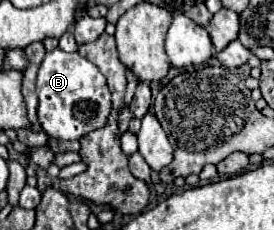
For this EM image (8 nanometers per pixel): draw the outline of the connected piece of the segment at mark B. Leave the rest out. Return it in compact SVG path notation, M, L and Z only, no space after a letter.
M62 49L48 51L40 65L36 87L40 99L38 119L50 137L78 141L82 135L106 125L110 115L110 91L104 75L86 57L78 53L66 53Z

